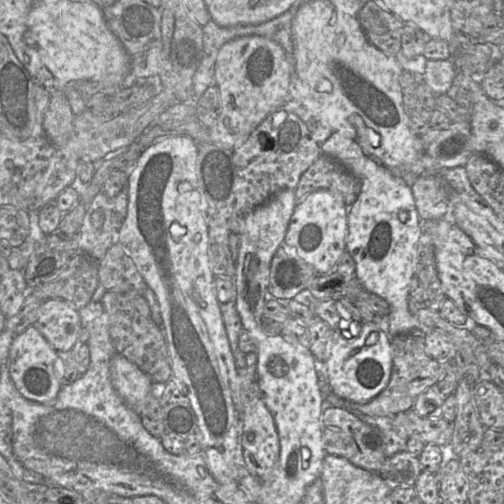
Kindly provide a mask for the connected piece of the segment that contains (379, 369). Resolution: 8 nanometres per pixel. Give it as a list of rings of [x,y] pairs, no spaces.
[[[346,321],[342,330],[332,330],[326,365],[328,382],[335,396],[349,404],[369,402],[381,393],[390,380],[391,337],[377,323]]]

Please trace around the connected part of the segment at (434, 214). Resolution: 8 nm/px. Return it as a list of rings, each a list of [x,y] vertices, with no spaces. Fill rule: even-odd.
[[[465,167],[443,168],[413,179],[411,191],[421,220],[450,218],[450,196],[465,193],[480,204],[487,204],[472,187]]]

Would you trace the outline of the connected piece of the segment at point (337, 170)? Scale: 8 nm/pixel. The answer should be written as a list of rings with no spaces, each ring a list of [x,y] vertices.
[[[320,155],[301,175],[294,189],[295,198],[299,202],[309,193],[320,189],[338,194],[349,209],[358,196],[360,184],[357,178],[337,160]]]

